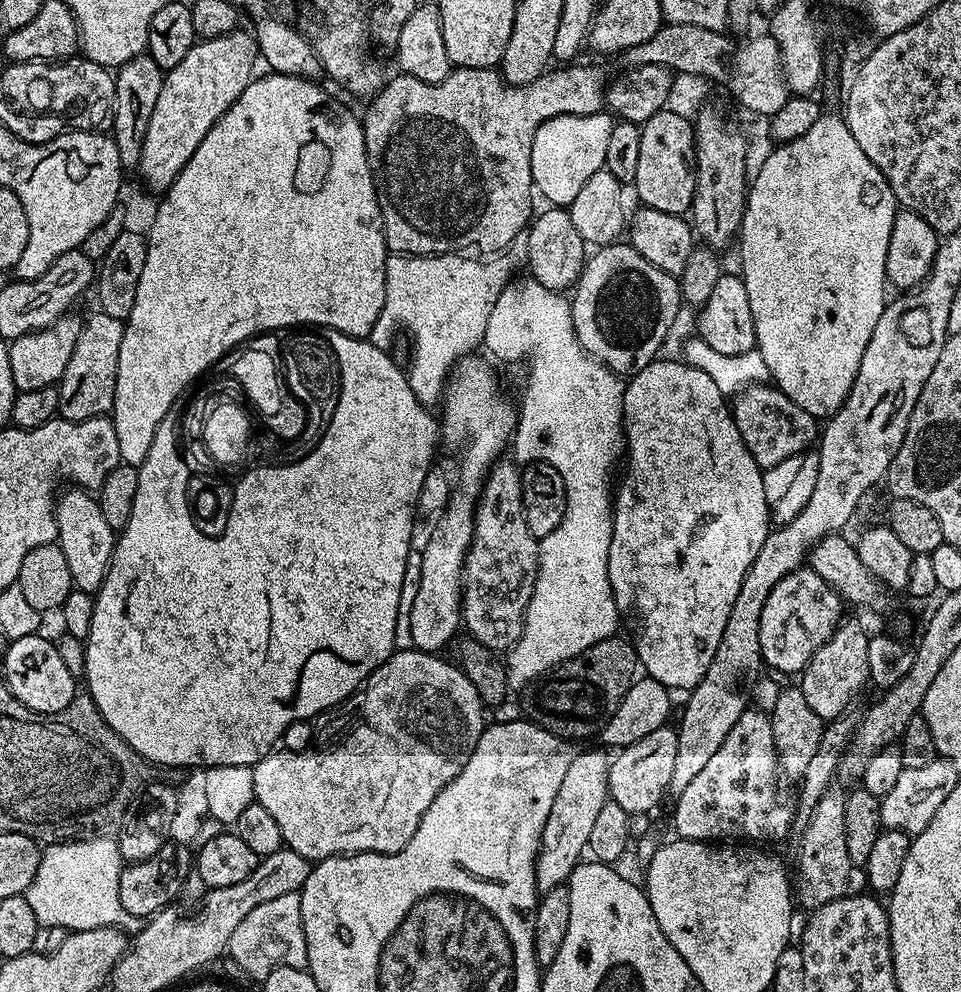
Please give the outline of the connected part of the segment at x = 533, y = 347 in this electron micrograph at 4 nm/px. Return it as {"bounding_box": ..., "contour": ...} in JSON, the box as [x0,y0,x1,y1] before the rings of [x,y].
{"bounding_box":[482,275,626,690],"contour":[[[531,275],[522,276],[509,280],[502,294],[498,294],[498,302],[494,302],[494,310],[490,310],[490,322],[486,322],[482,344],[500,360],[525,360],[528,363],[528,385],[518,403],[516,430],[510,444],[513,449],[516,447],[517,461],[549,464],[562,474],[562,482],[566,486],[566,514],[562,514],[562,522],[558,522],[556,529],[538,540],[540,561],[534,590],[524,615],[522,638],[518,638],[506,656],[508,687],[512,690],[522,690],[531,680],[537,680],[570,658],[582,654],[582,650],[602,642],[617,631],[616,623],[622,620],[616,610],[608,577],[614,499],[614,484],[608,479],[612,476],[612,467],[621,463],[626,448],[626,384],[617,373],[611,372],[605,364],[581,348],[574,330],[569,297],[542,286],[542,282],[533,280]]]}

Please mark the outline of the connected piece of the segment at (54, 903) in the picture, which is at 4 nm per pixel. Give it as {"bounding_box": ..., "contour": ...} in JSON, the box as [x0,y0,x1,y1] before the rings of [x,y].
{"bounding_box":[24,836,136,934],"contour":[[[95,836],[92,840],[66,840],[49,844],[41,851],[38,874],[34,882],[24,891],[26,902],[34,910],[41,929],[67,928],[69,932],[94,930],[95,928],[119,928],[125,934],[136,933],[136,916],[122,906],[118,896],[118,878],[122,867],[120,845],[115,839],[106,836]]]}

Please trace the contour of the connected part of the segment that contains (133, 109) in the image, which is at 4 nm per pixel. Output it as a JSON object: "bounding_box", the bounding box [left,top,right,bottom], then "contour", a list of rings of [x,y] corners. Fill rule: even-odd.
{"bounding_box":[110,54,166,169],"contour":[[[147,54],[130,58],[130,62],[120,65],[114,72],[116,78],[116,101],[114,102],[114,122],[110,135],[118,146],[118,158],[121,169],[139,169],[142,158],[142,142],[146,142],[146,126],[150,126],[150,118],[154,114],[154,105],[158,103],[158,93],[162,90],[166,72],[154,62],[154,58]]]}

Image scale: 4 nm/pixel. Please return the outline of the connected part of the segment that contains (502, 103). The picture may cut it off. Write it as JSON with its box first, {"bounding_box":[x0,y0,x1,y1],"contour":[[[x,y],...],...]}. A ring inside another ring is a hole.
{"bounding_box":[362,62,610,258],"contour":[[[572,62],[567,66],[556,66],[539,76],[534,82],[517,86],[505,84],[504,77],[496,68],[456,68],[448,73],[447,78],[437,84],[427,84],[413,76],[396,74],[384,87],[367,101],[368,109],[362,112],[364,137],[366,138],[366,154],[370,162],[372,177],[376,183],[376,197],[382,214],[382,230],[389,253],[401,256],[446,256],[449,254],[467,254],[473,258],[491,258],[507,252],[514,238],[527,229],[533,219],[532,171],[530,170],[530,150],[534,146],[534,134],[542,122],[562,114],[594,114],[601,111],[606,104],[606,89],[610,83],[600,68],[592,64]]]}

